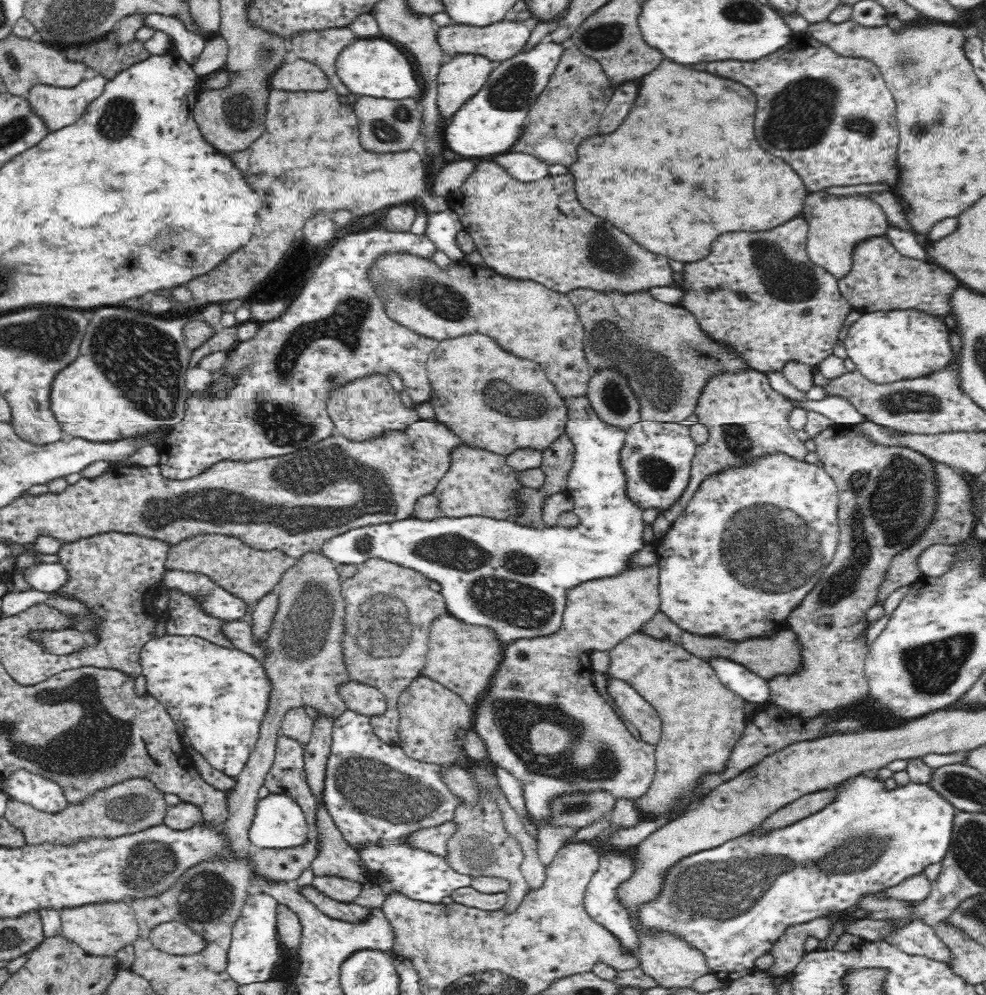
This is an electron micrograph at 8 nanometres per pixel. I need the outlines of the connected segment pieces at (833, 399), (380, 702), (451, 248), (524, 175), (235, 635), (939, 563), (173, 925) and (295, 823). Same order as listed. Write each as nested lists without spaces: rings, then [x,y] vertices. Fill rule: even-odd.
[[[829,396],[824,401],[811,401],[800,402],[795,400],[790,400],[794,404],[794,407],[802,407],[806,410],[814,410],[814,412],[819,412],[826,416],[826,418],[832,420],[833,424],[854,424],[859,425],[865,422],[866,419],[864,415],[858,412],[856,407],[842,396]]]
[[[350,679],[337,688],[346,708],[366,716],[385,713],[387,702],[385,696],[373,686]]]
[[[446,209],[443,212],[428,214],[425,234],[436,245],[438,251],[447,254],[454,262],[464,256],[456,243],[458,233],[464,230],[458,214],[453,210]]]
[[[508,152],[490,158],[496,164],[505,168],[510,176],[520,182],[534,182],[548,176],[548,165],[534,156]]]
[[[225,621],[221,626],[222,633],[231,641],[234,648],[252,655],[255,659],[268,656],[268,649],[252,633],[252,625],[246,621]]]
[[[935,544],[927,546],[916,561],[923,575],[937,577],[943,575],[957,561],[955,545]]]
[[[174,921],[154,926],[149,932],[149,939],[155,948],[173,955],[199,953],[207,943],[189,926]]]
[[[270,793],[256,803],[249,830],[249,840],[253,849],[290,849],[302,846],[302,843],[308,842],[312,837],[312,826],[306,822],[304,811],[292,797]]]

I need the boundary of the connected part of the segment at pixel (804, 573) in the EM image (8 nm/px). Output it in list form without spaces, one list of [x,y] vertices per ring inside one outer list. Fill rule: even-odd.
[[[770,453],[756,457],[739,467],[726,467],[717,473],[706,477],[698,485],[688,506],[674,519],[667,533],[654,543],[658,555],[659,568],[659,610],[670,617],[680,629],[699,636],[714,636],[735,642],[744,642],[750,638],[770,638],[776,632],[787,628],[787,616],[794,610],[802,599],[813,589],[817,580],[822,576],[822,570],[833,559],[839,542],[839,522],[837,515],[838,487],[834,479],[824,470],[821,464],[811,464],[799,461],[784,453]]]

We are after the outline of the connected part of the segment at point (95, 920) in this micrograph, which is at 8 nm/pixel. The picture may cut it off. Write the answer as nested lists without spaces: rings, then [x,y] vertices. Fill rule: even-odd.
[[[106,902],[63,909],[59,916],[60,934],[92,956],[115,956],[120,949],[134,942],[139,933],[135,911],[128,902]]]

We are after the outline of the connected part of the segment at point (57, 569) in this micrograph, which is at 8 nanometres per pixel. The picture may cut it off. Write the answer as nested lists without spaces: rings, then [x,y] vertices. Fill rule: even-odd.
[[[36,563],[23,570],[25,581],[32,590],[55,592],[69,579],[64,567],[58,563]]]

